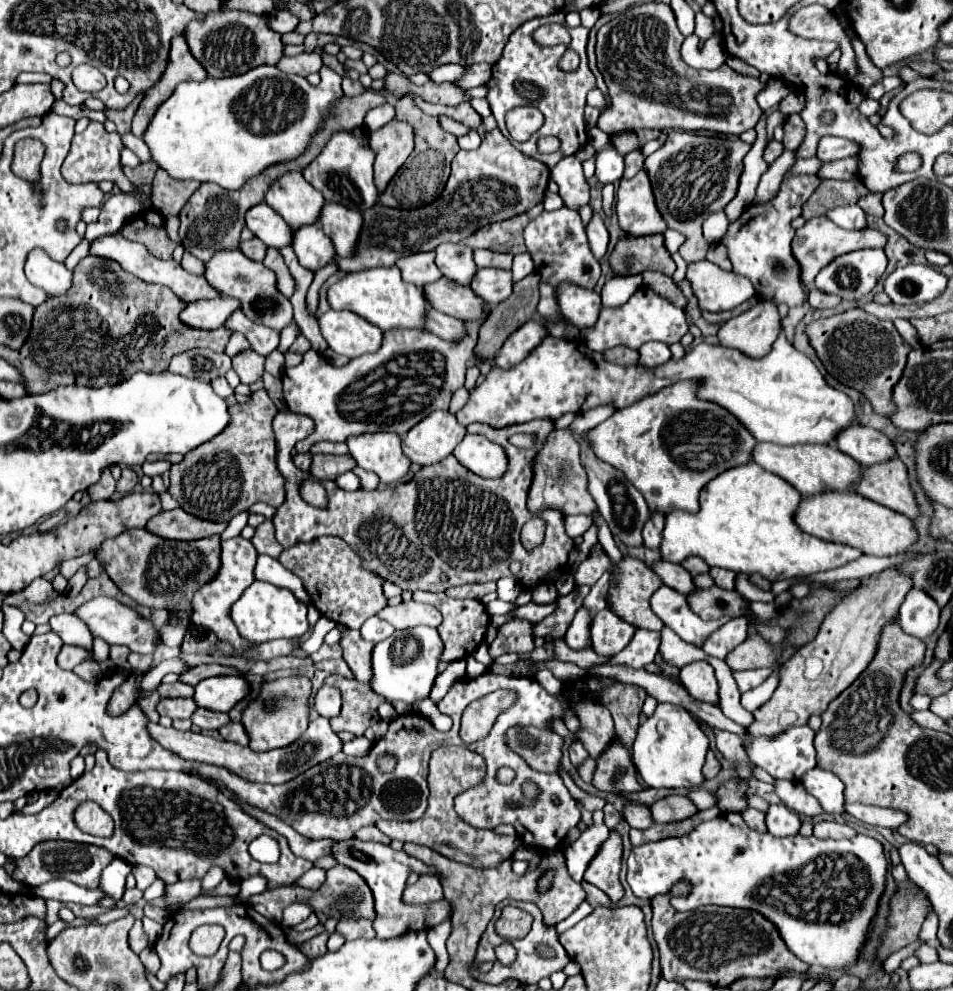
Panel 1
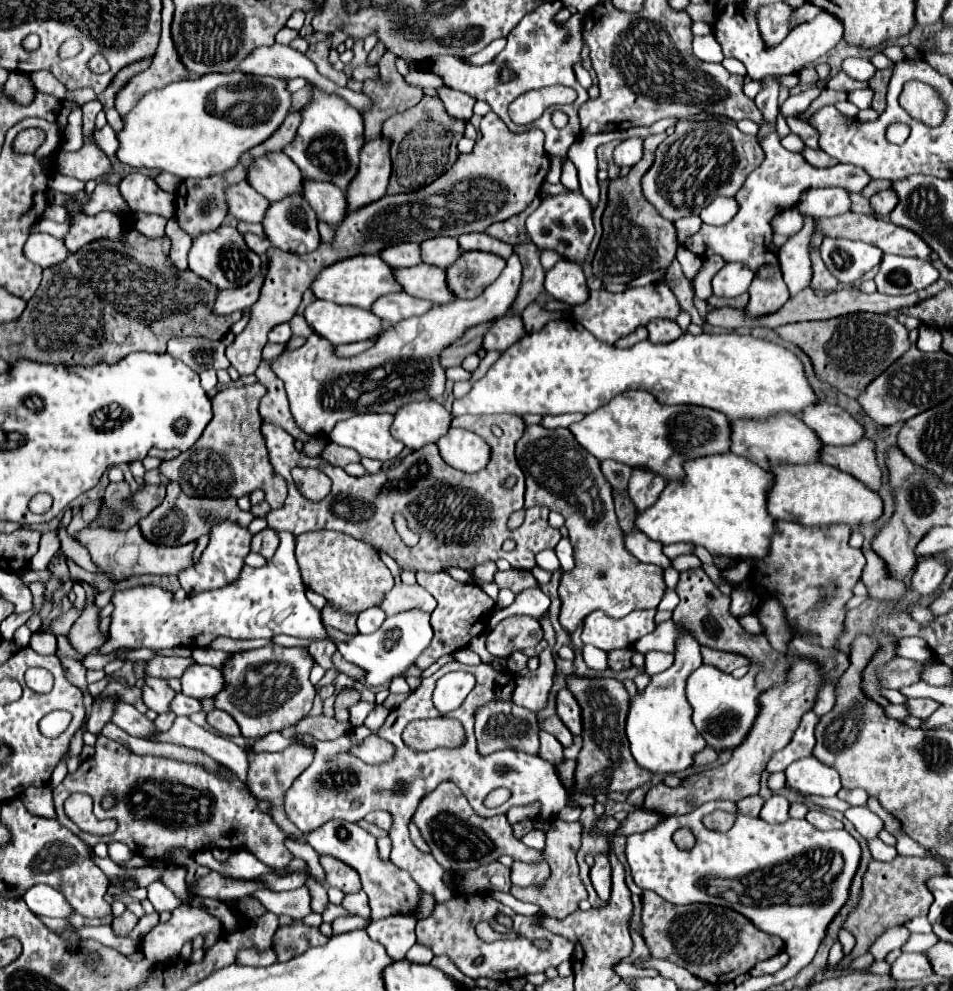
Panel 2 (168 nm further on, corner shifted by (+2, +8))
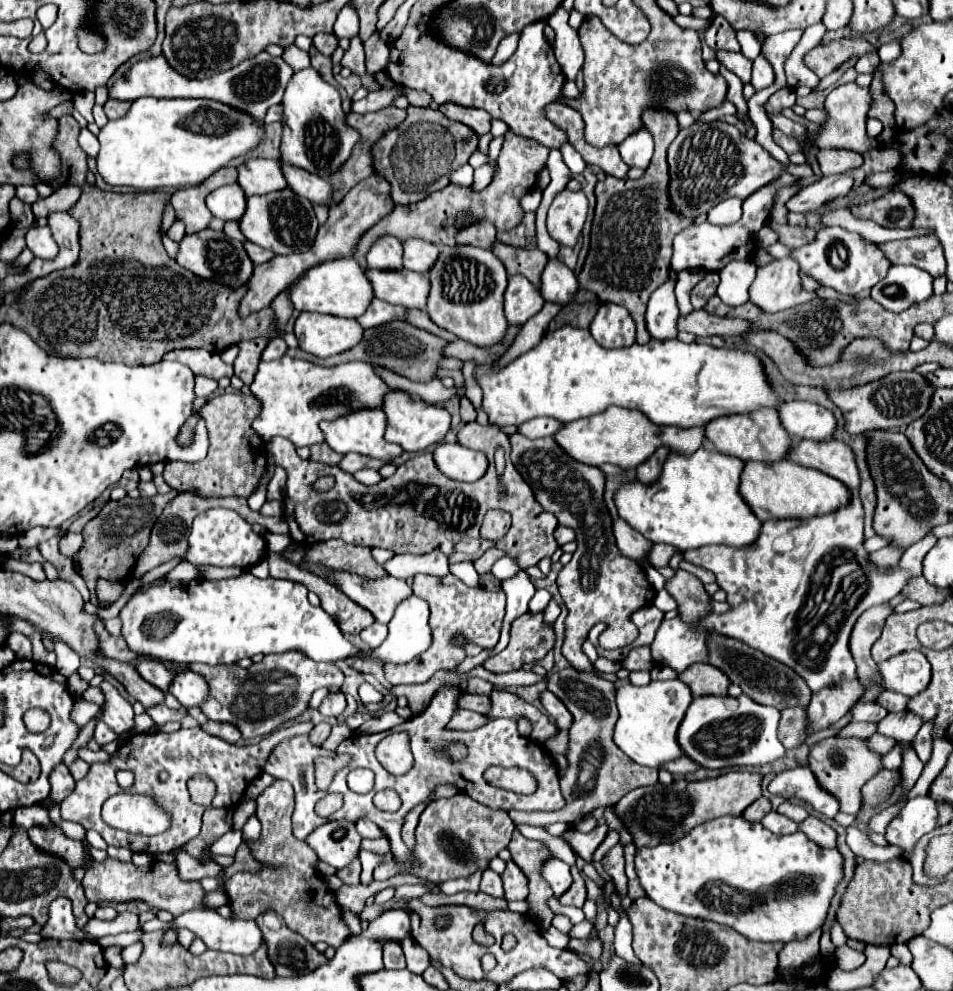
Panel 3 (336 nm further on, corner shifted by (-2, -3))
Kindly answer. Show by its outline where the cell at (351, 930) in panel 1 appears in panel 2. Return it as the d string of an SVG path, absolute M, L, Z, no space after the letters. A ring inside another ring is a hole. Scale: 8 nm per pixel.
M355 891L355 893L347 893L343 899L343 907L347 911L351 911L353 915L361 915L361 917L369 917L369 899L363 891Z

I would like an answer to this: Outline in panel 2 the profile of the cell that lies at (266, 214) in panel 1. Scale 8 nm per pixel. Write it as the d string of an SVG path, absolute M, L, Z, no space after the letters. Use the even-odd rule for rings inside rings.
M247 181L227 187L225 199L229 213L235 219L247 223L259 223L259 219L263 219L263 213L267 209L267 199L263 199L263 195L259 195Z

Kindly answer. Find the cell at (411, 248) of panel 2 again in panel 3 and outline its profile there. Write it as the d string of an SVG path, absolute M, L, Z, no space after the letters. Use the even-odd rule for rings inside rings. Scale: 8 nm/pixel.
M381 238L367 252L367 266L375 270L403 270L403 246L397 238Z

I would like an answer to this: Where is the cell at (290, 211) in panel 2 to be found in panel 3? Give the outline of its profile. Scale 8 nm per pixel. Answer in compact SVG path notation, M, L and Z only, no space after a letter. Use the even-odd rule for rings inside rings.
M289 188L269 194L269 198L247 198L247 214L241 218L239 226L247 240L275 254L309 250L317 236L317 218L311 202L307 202L307 198L299 198Z

